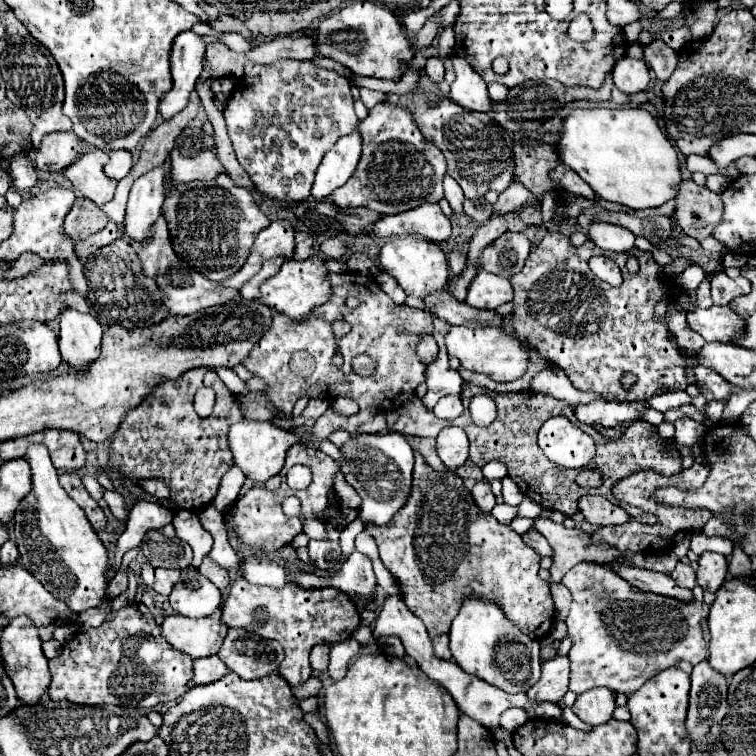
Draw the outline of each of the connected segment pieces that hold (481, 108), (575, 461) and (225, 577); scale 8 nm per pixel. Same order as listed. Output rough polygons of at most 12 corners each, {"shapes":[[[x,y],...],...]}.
{"shapes":[[[451,56],[449,98],[469,112],[489,112],[485,80]],[[567,418],[539,430],[543,454],[565,468],[585,468],[595,442]],[[205,558],[197,572],[221,590],[229,586],[225,568]]]}

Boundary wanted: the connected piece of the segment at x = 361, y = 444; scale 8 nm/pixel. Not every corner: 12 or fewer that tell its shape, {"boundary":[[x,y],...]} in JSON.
{"boundary":[[359,434],[341,472],[365,524],[389,524],[413,484],[403,436]]}

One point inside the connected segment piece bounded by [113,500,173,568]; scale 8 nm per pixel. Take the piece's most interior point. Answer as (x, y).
(145, 515)

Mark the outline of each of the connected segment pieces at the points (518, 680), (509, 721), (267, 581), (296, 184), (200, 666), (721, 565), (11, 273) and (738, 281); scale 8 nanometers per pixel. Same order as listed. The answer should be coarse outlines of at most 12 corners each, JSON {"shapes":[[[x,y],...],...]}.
{"shapes":[[[485,600],[451,624],[455,662],[509,692],[539,680],[539,642]],[[509,708],[503,712],[504,725],[515,731],[527,722],[521,708]],[[263,556],[241,564],[251,584],[283,588],[285,568]],[[247,64],[223,114],[239,164],[283,204],[311,196],[359,122],[349,80]],[[219,656],[193,662],[193,684],[211,684],[229,668]],[[715,552],[699,556],[697,584],[717,592],[727,576],[727,558]],[[23,254],[11,268],[5,270],[5,278],[15,280],[37,272],[49,264],[39,256]],[[725,272],[711,276],[713,304],[727,306],[733,298],[751,292],[743,276]]]}

